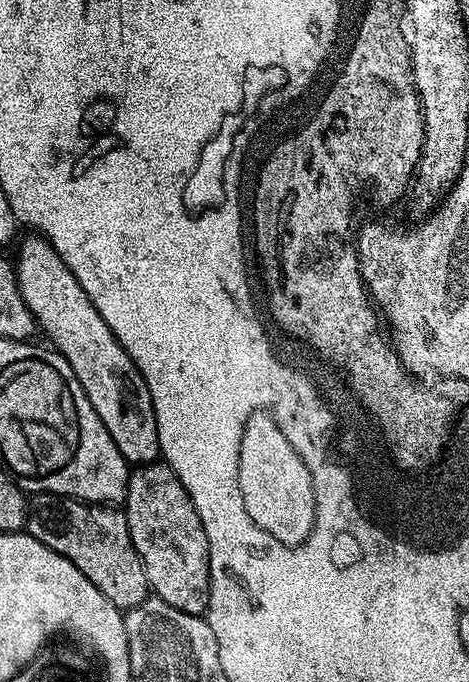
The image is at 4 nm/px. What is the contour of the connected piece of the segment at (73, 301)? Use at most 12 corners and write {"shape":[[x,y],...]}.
{"shape":[[40,234],[14,267],[33,321],[133,465],[160,443],[150,390]]}

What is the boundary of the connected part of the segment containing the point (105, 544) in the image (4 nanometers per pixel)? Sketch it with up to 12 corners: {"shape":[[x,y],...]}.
{"shape":[[37,492],[29,536],[78,566],[114,607],[147,599],[115,507]]}

